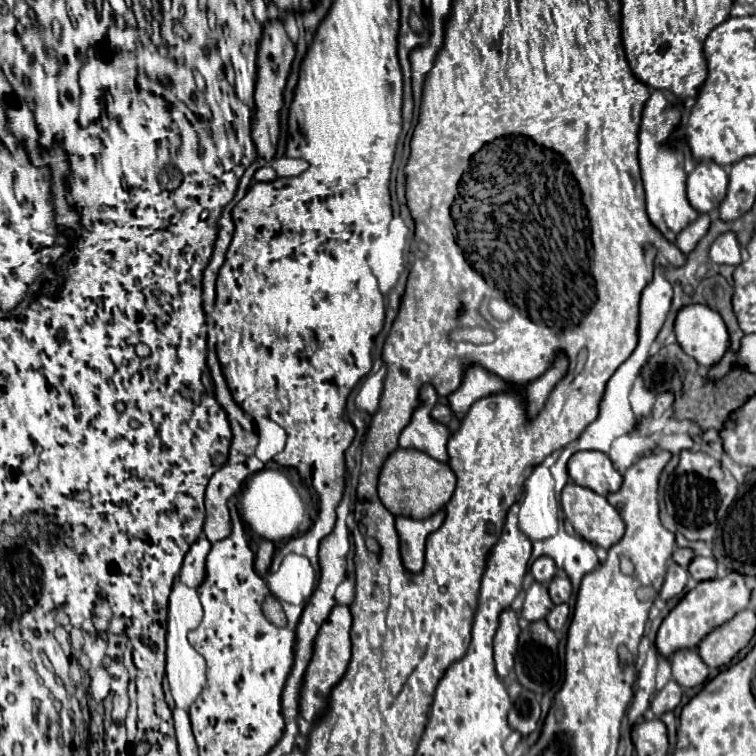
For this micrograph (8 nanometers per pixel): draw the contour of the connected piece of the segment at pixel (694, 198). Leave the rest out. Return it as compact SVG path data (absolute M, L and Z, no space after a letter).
M704 159L696 163L696 169L688 175L688 201L698 213L712 213L726 197L726 187L728 187L728 173L724 171L724 167L712 159Z

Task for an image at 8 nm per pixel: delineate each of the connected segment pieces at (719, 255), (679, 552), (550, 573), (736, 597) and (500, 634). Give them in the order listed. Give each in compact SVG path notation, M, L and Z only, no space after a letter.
M728 231L722 233L710 247L710 261L712 263L726 263L726 265L738 265L742 261L740 257L740 243L738 243L738 235Z
M676 549L674 555L672 555L672 559L674 559L678 565L688 567L688 563L692 563L692 559L694 559L694 551L692 551L692 549Z
M538 557L534 563L532 563L532 567L530 567L530 573L532 573L532 577L538 581L538 583L542 583L542 585L548 585L552 579L554 579L554 575L556 575L556 563L550 559L550 557Z
M728 573L724 579L710 579L698 583L688 595L670 611L670 615L660 625L656 637L656 649L664 659L670 659L680 649L696 649L700 641L714 629L722 627L736 613L748 607L750 591L744 585L744 577L740 573Z
M506 609L500 615L500 627L494 637L494 661L496 661L496 671L500 679L506 679L506 675L514 669L514 653L518 647L518 617L512 609Z

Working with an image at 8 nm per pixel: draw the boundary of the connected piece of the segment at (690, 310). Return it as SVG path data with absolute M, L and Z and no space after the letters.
M688 305L676 317L676 339L684 353L694 357L706 371L720 363L730 349L724 319L706 305Z

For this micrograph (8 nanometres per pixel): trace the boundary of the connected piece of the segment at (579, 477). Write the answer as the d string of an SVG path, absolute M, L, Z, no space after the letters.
M578 451L568 461L568 475L576 485L588 487L600 495L618 491L622 475L614 469L606 453L600 451Z

